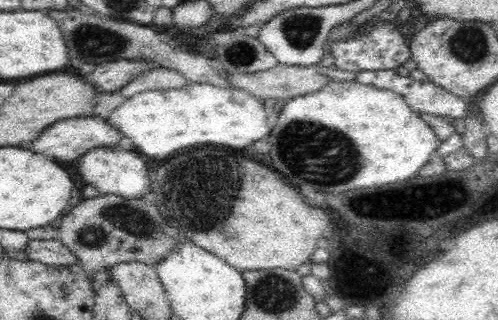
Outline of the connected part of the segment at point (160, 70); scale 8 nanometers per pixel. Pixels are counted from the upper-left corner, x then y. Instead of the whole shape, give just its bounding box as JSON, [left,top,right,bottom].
[120,66,188,99]

